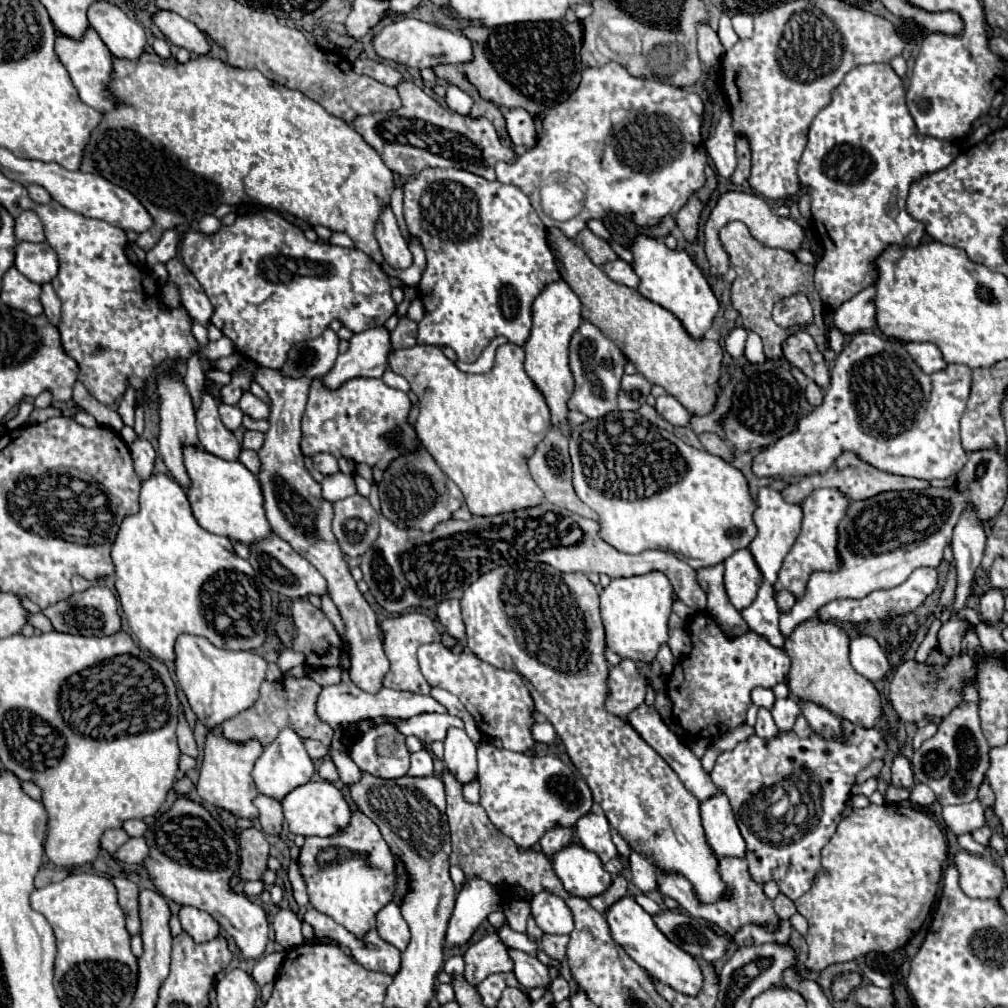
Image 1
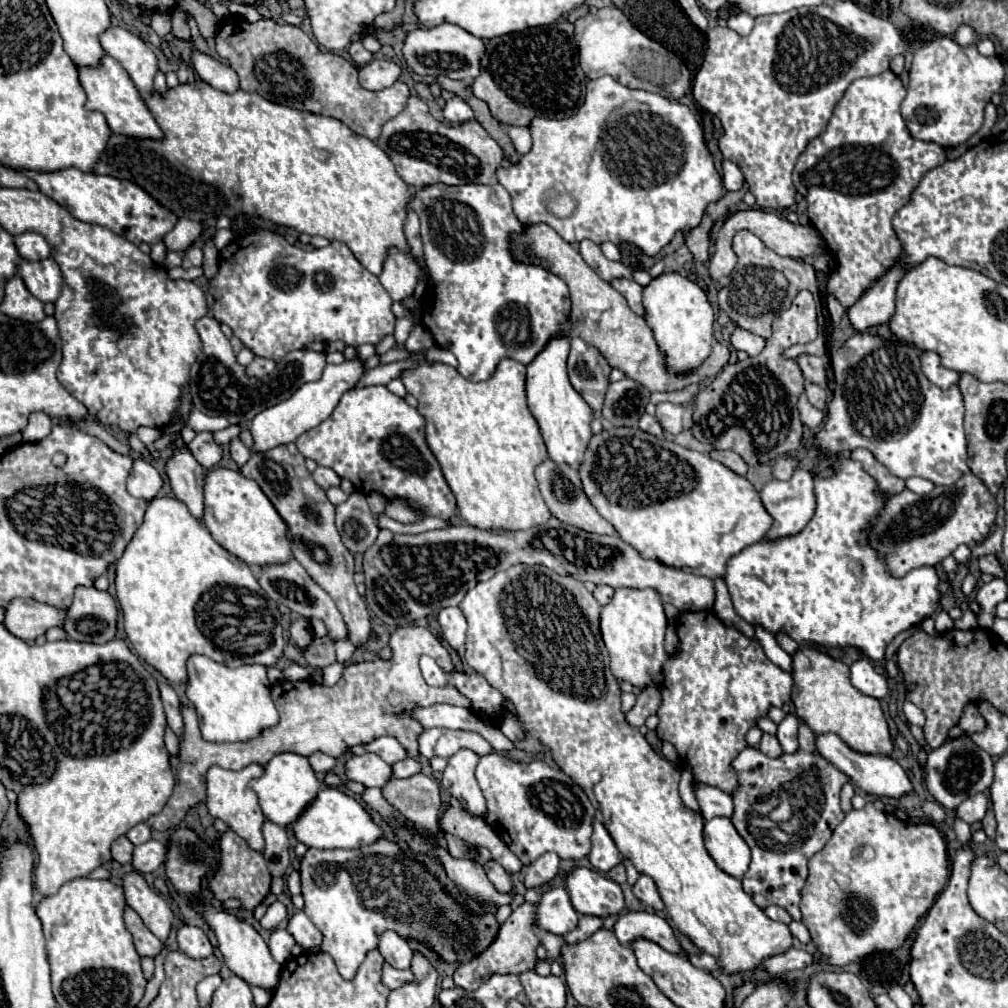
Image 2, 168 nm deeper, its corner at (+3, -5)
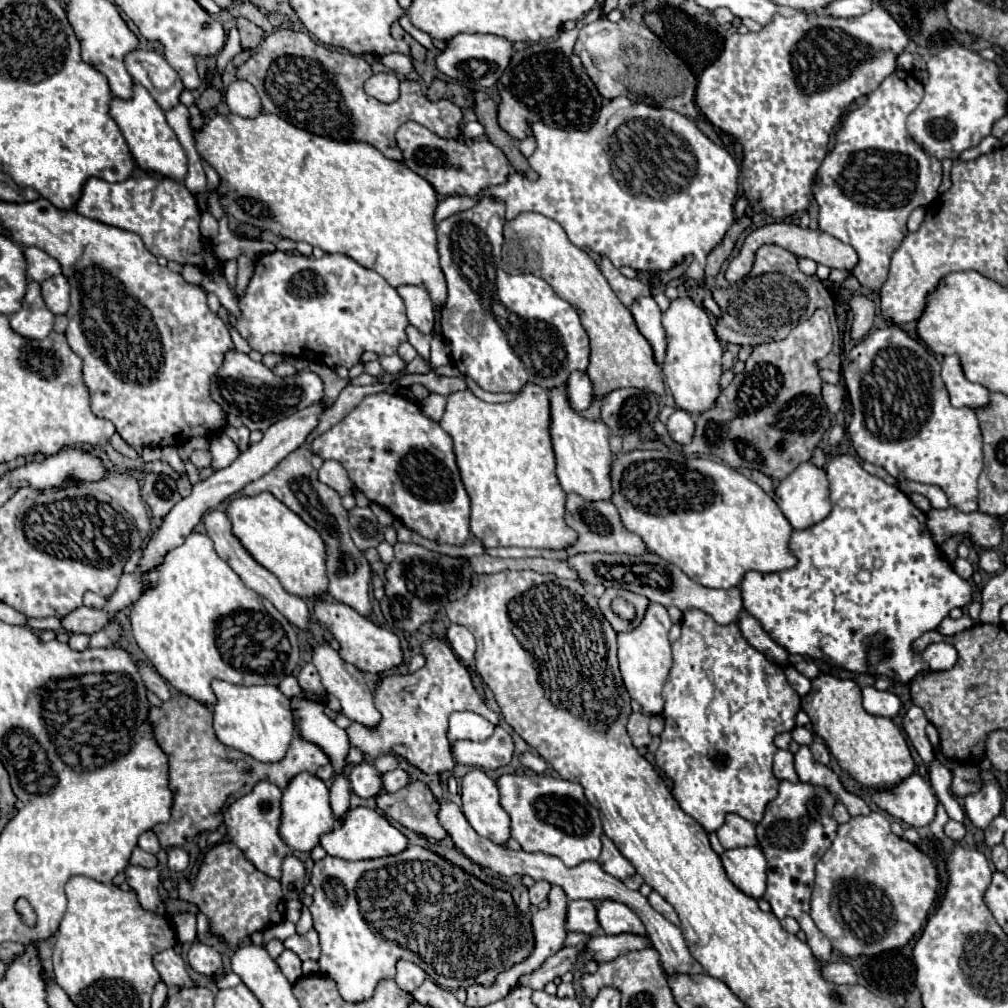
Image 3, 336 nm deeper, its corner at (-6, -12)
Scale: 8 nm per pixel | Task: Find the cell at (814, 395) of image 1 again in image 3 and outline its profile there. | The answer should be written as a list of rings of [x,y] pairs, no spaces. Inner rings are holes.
[[[823,384],[823,400],[829,406],[831,414],[837,414],[843,406],[843,394],[845,390],[841,384]]]

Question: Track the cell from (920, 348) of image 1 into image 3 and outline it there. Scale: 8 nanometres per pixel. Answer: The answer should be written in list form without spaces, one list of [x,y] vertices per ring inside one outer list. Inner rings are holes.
[[[945,356],[941,366],[943,366],[941,378],[945,382],[945,388],[949,390],[953,406],[957,406],[957,408],[989,408],[991,392],[985,386],[973,384],[965,378],[961,360],[957,356]]]

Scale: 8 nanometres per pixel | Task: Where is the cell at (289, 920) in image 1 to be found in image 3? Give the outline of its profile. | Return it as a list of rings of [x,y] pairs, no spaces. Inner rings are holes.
[[[283,950],[283,954],[277,958],[277,966],[281,968],[281,972],[287,976],[287,980],[291,984],[295,984],[303,976],[301,974],[301,960],[291,950]]]

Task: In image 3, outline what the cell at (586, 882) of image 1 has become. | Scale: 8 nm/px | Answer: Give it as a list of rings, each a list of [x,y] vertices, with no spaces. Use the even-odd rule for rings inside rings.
[[[599,902],[597,908],[599,924],[605,930],[605,934],[639,934],[647,936],[647,930],[643,922],[629,910],[627,906],[621,906],[619,902]]]

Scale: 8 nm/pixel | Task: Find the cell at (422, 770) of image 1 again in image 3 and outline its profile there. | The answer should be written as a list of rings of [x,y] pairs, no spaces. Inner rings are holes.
[[[399,768],[381,774],[381,780],[383,780],[383,790],[385,792],[397,792],[403,786],[407,786],[407,774],[403,770],[399,770]]]

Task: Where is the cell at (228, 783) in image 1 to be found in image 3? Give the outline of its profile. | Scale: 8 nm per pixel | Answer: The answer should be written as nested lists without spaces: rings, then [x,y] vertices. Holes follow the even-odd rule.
[[[259,782],[251,794],[239,798],[225,812],[225,826],[229,840],[245,854],[245,858],[263,874],[279,880],[281,878],[281,862],[291,854],[289,846],[279,836],[281,824],[281,790],[271,782]]]

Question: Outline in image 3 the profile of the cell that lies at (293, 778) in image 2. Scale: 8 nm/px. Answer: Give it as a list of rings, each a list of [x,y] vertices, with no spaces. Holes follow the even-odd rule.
[[[297,774],[293,782],[283,792],[281,800],[281,838],[291,850],[299,852],[311,852],[315,846],[319,846],[319,838],[335,828],[335,818],[329,806],[329,788],[313,774]]]

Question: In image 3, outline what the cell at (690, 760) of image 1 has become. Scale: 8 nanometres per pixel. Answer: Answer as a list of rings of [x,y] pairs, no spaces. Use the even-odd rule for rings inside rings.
[[[729,814],[725,826],[717,832],[717,838],[725,850],[743,848],[743,846],[759,846],[755,826],[751,822],[745,822],[743,818],[737,818],[737,814]]]

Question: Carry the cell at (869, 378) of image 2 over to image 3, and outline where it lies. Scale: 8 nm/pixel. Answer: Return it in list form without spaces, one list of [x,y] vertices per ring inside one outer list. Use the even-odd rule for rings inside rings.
[[[899,326],[869,332],[843,360],[843,378],[853,404],[853,420],[847,432],[853,440],[853,448],[863,460],[885,468],[897,480],[939,486],[947,494],[949,506],[971,514],[977,510],[977,478],[983,470],[979,420],[973,410],[951,406],[939,374],[941,364],[937,358]]]

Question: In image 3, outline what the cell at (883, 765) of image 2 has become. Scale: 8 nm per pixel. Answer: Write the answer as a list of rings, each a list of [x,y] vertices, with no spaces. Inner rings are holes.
[[[919,774],[909,776],[891,790],[869,790],[873,802],[909,826],[929,826],[935,818],[937,796]]]

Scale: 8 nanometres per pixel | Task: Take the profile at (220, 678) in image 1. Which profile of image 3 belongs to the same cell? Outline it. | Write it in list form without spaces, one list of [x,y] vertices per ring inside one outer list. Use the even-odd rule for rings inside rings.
[[[213,680],[211,686],[217,696],[217,704],[213,706],[217,738],[259,762],[281,762],[293,738],[289,698],[285,698],[277,686],[237,686],[223,680]]]

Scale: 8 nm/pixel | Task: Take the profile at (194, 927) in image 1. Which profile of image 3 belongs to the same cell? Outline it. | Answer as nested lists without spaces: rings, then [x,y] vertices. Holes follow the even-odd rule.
[[[195,942],[195,944],[191,946],[187,958],[189,958],[191,968],[193,968],[197,974],[207,976],[207,978],[215,976],[215,974],[221,970],[221,966],[223,966],[221,954],[219,954],[215,948],[211,948],[211,946],[207,946],[207,944],[201,944],[201,942]]]

